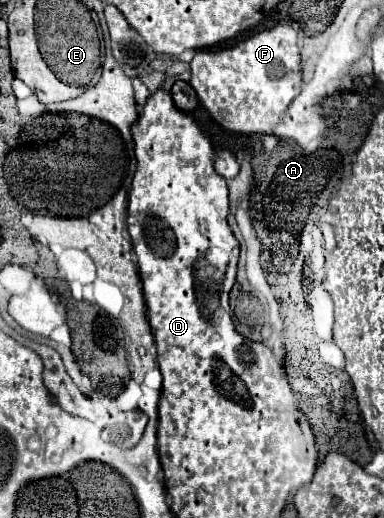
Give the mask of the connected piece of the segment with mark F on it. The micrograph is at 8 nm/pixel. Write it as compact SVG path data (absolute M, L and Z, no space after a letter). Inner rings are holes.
M279 23L273 29L265 29L241 40L235 47L209 53L199 51L191 61L189 83L195 89L201 105L227 131L243 135L273 131L287 105L299 95L301 87L301 57L293 27ZM209 53L213 53L213 63Z

